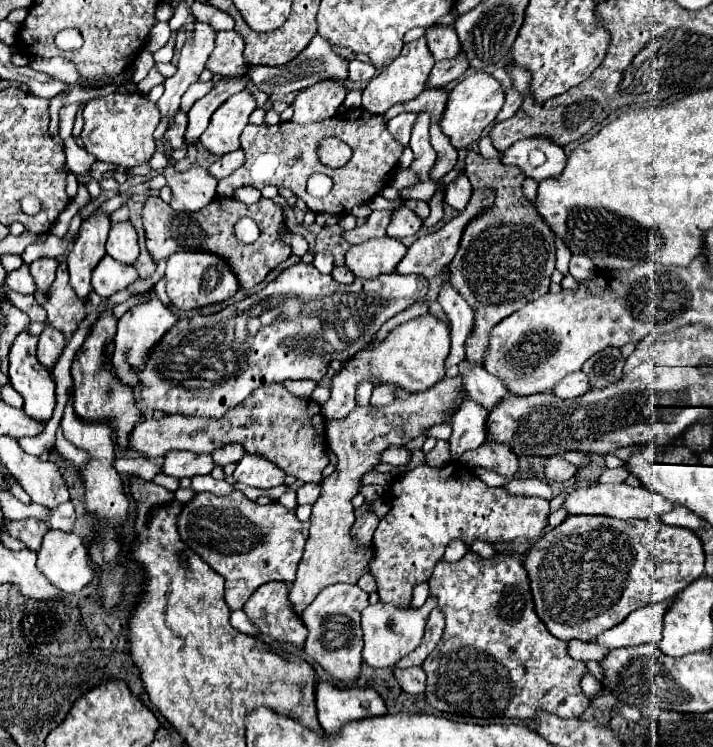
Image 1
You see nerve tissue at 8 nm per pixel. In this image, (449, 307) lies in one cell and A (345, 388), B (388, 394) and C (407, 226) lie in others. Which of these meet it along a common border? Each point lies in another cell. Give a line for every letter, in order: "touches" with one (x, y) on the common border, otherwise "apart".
A: touches (449, 347)
B: apart
C: apart

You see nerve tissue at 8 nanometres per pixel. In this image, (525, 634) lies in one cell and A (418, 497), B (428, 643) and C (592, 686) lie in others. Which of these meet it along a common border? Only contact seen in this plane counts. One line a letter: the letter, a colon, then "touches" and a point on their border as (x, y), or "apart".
A: touches (433, 570)
B: touches (442, 632)
C: touches (580, 686)

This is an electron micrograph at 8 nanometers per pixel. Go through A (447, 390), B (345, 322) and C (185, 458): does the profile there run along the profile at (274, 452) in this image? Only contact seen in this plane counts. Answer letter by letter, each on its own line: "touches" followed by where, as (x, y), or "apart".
A: touches (325, 434)
B: touches (229, 410)
C: touches (187, 450)

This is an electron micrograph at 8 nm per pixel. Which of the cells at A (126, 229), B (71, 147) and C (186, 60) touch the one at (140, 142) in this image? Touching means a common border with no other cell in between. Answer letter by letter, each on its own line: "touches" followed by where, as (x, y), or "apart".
A: apart
B: touches (89, 153)
C: touches (158, 110)

